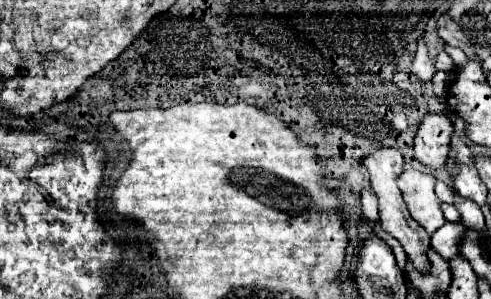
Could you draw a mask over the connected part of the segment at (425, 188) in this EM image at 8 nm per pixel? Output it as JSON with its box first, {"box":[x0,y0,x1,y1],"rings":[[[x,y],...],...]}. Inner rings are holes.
{"box":[398,163,446,233],"rings":[[[406,163],[398,175],[398,187],[404,195],[412,219],[416,219],[428,233],[434,233],[446,223],[440,211],[440,199],[434,195],[434,183],[434,173],[416,169],[410,163]]]}

